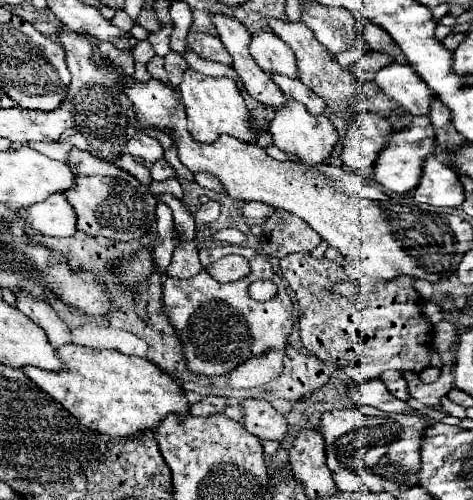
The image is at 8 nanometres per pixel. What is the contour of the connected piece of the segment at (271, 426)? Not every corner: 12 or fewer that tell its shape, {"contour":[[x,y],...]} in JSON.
{"contour":[[264,399],[240,401],[242,425],[280,441],[286,419]]}

